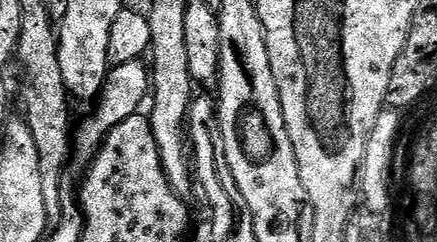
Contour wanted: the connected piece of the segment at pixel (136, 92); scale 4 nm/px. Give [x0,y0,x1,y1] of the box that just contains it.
[73,59,151,167]

